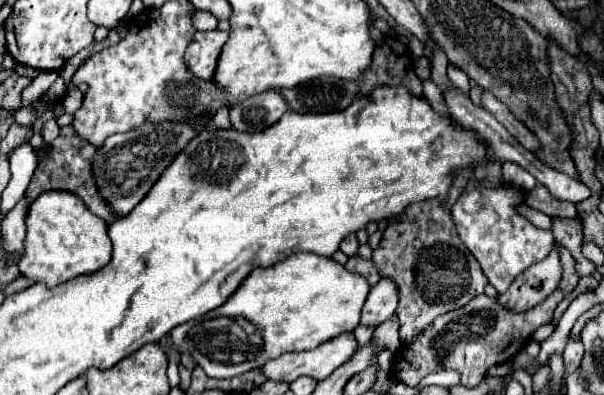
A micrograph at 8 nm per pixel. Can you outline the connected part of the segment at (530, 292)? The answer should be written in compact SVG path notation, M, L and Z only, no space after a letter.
M552 250L542 262L537 262L527 268L512 286L499 295L500 304L508 306L508 310L524 312L536 306L546 296L550 296L562 278L562 266L558 252Z

